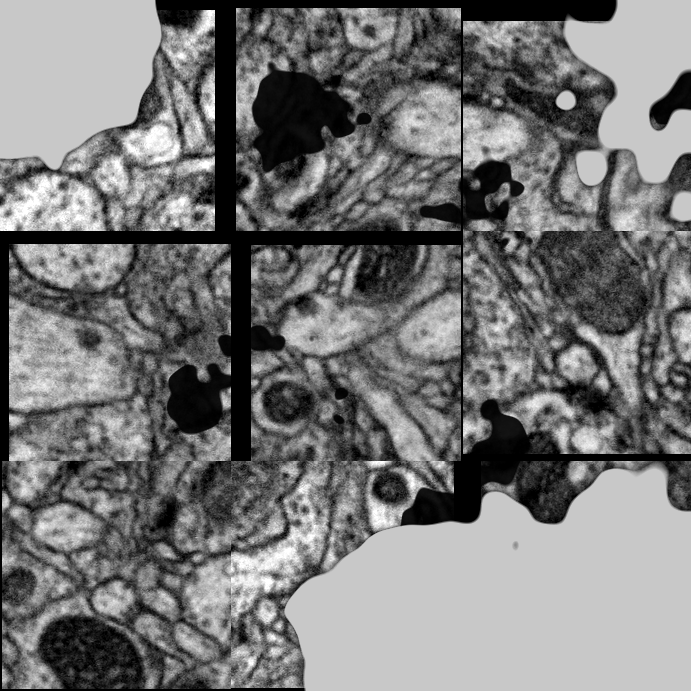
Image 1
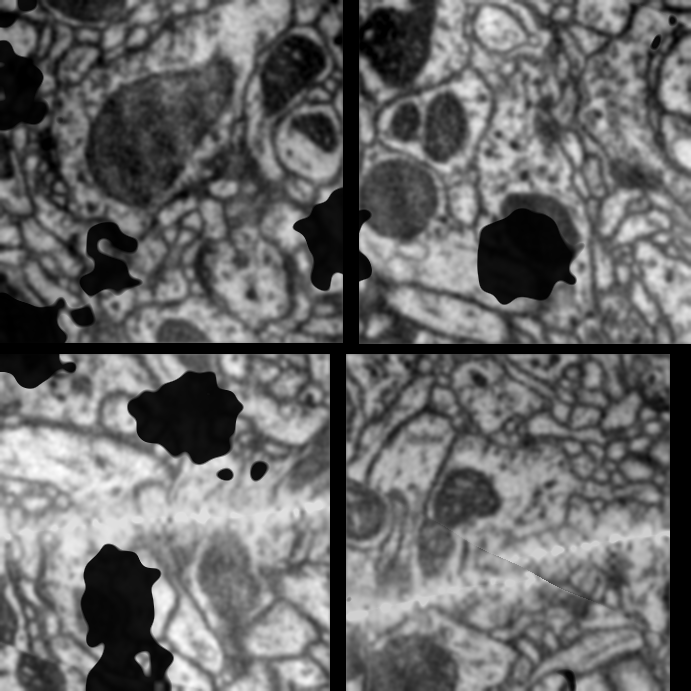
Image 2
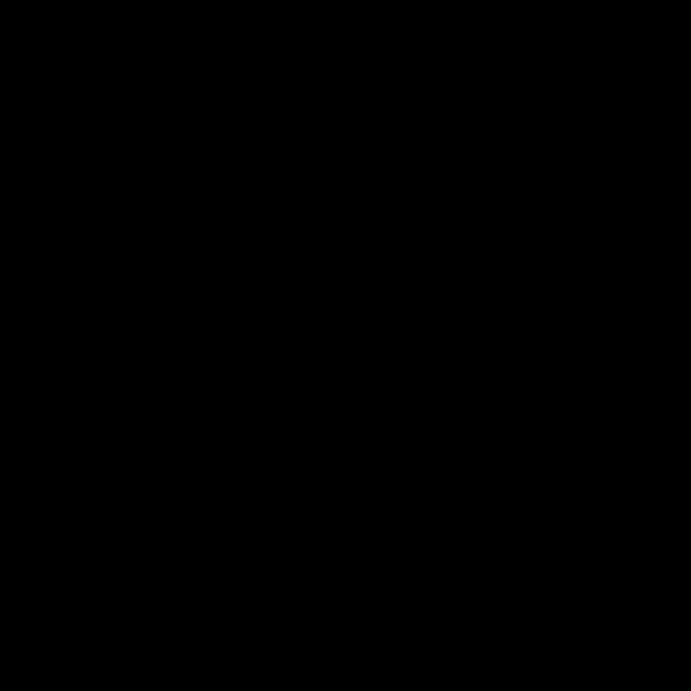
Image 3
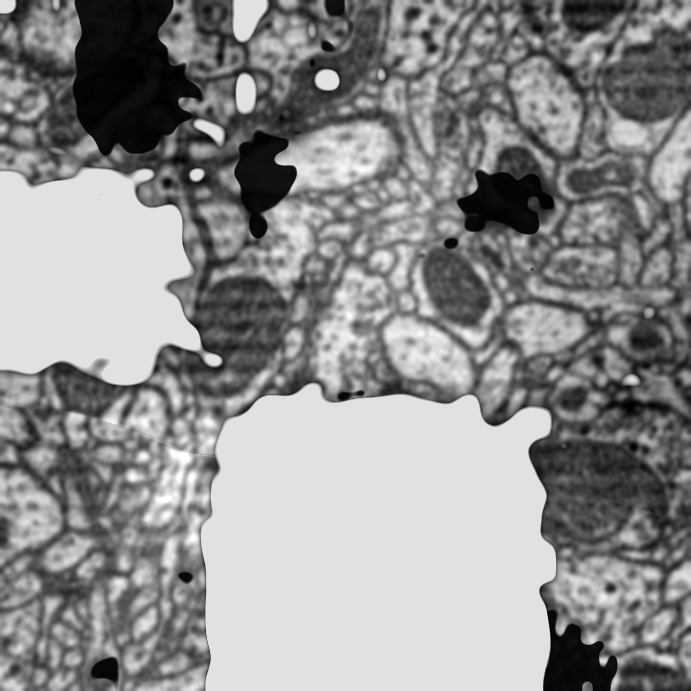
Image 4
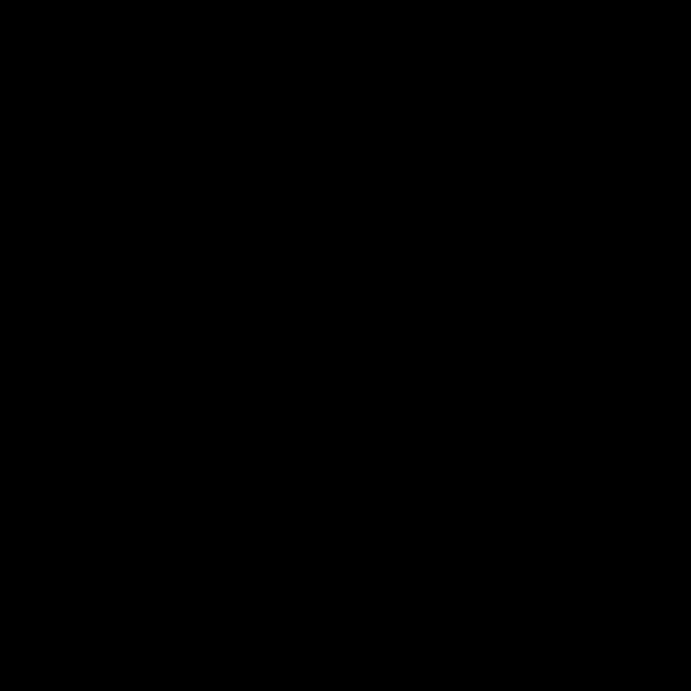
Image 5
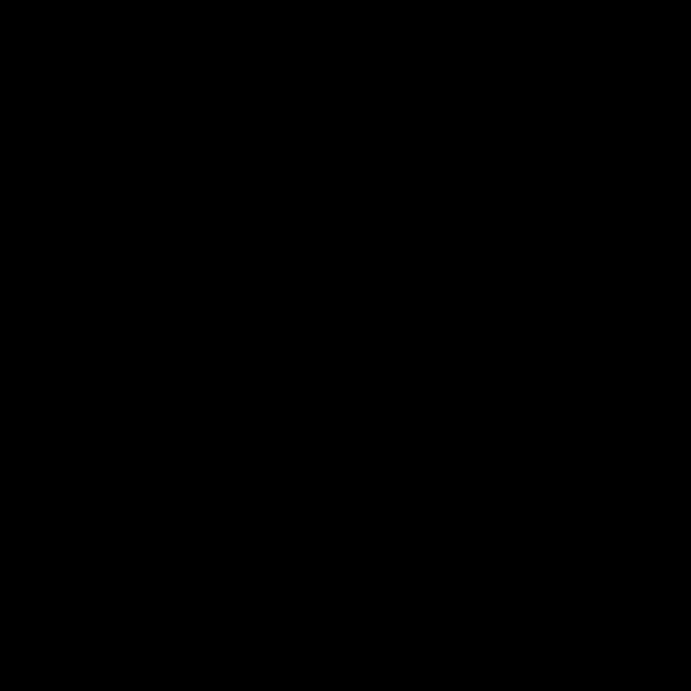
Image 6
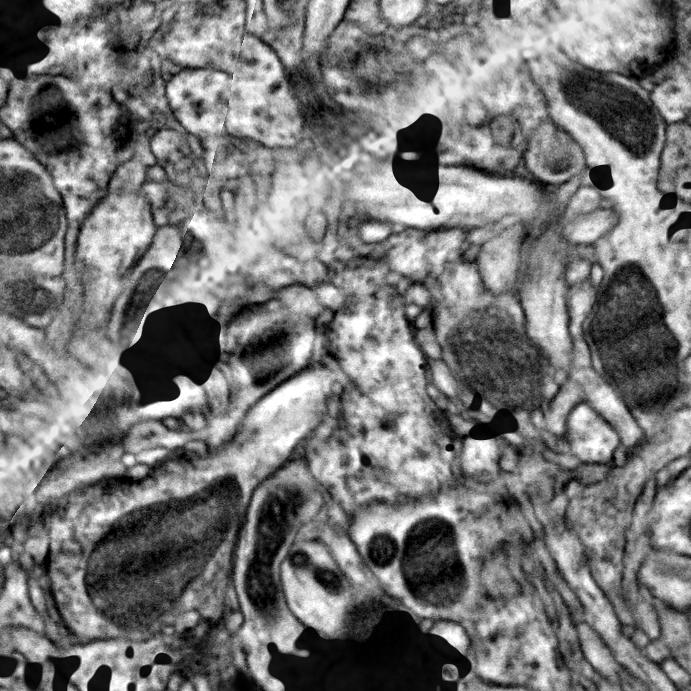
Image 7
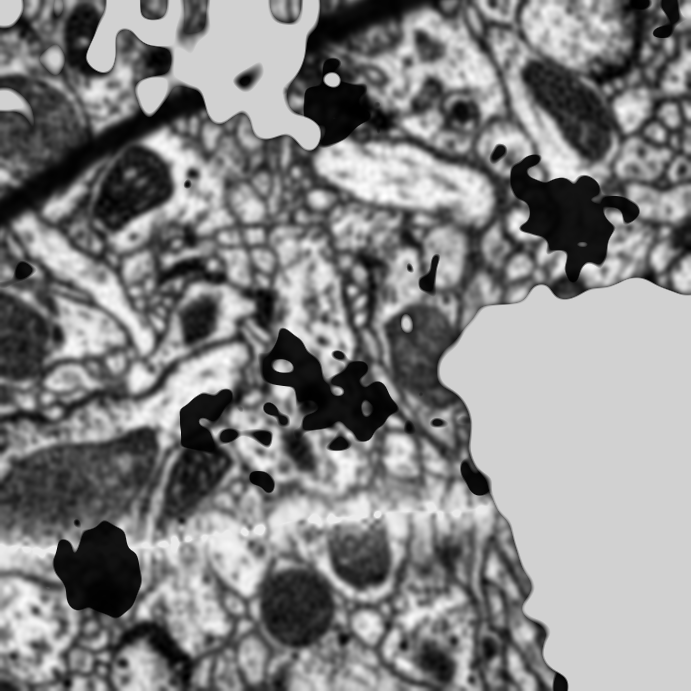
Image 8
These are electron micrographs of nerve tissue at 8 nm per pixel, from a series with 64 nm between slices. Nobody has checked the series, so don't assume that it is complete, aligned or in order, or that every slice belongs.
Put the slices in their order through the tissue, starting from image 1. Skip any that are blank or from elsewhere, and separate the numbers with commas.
1, 4, 7, 8, 2

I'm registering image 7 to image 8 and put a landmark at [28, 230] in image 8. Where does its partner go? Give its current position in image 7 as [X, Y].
[56, 366]

